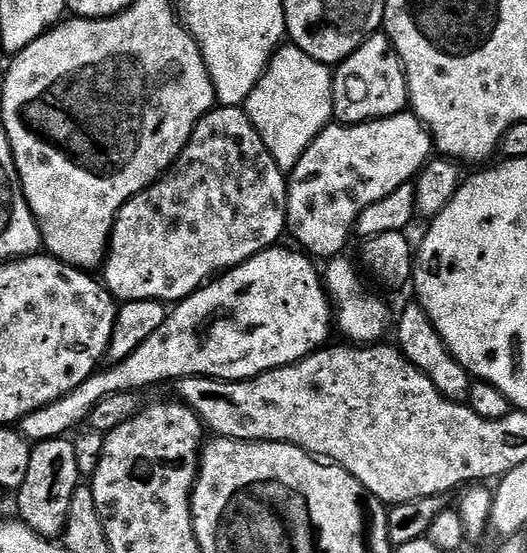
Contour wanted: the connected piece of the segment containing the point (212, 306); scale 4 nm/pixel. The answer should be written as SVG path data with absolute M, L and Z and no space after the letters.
M284 247L267 248L243 264L237 264L217 275L211 282L205 283L203 288L196 289L169 311L166 322L162 322L162 326L158 326L158 330L154 330L154 334L150 334L150 338L146 338L146 342L142 342L142 346L130 354L130 358L93 372L86 382L62 398L26 414L19 421L19 431L33 442L64 438L69 435L71 428L79 429L79 424L91 417L98 402L119 392L140 392L159 380L179 382L185 376L211 376L213 380L252 380L263 372L297 364L305 356L325 347L329 343L328 335L334 332L334 304L322 279L321 269L320 272L316 269L317 261L311 255L300 250L291 252Z

